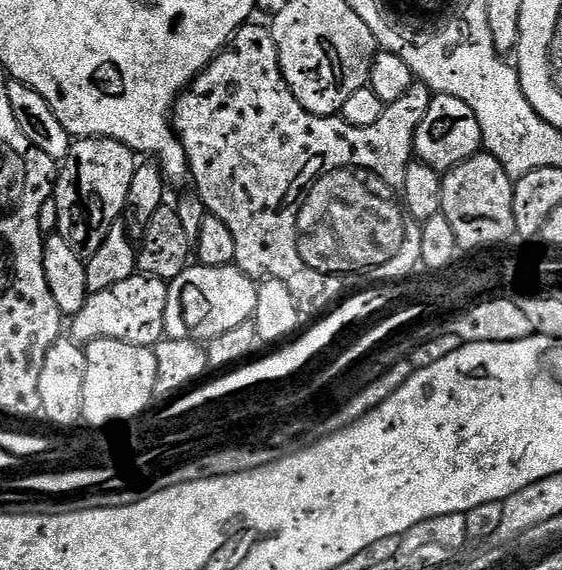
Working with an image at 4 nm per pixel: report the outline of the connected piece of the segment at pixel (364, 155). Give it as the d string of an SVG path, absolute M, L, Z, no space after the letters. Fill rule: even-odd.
M248 21L244 23L238 32L231 37L229 43L222 48L222 52L215 55L209 65L194 78L193 83L178 96L172 112L172 126L178 136L178 142L182 144L182 148L186 151L184 163L185 166L190 166L190 175L194 178L193 190L198 195L200 201L203 202L207 212L217 217L220 221L224 221L224 225L228 225L228 230L232 233L232 241L236 241L234 263L245 275L250 276L250 278L255 281L261 281L269 277L284 281L284 285L292 285L292 283L296 283L296 281L306 281L306 279L310 279L310 277L308 277L308 269L306 269L306 253L308 253L307 209L300 209L300 207L306 207L308 203L320 201L322 186L330 185L330 183L340 183L340 173L338 173L338 171L344 170L345 167L351 167L354 171L367 171L363 175L352 176L349 184L351 188L360 188L360 195L353 197L354 213L356 213L358 217L364 219L364 215L366 215L366 211L368 211L366 205L372 205L372 199L370 199L370 182L372 181L378 185L378 188L392 193L392 201L398 203L394 206L394 209L404 209L402 204L404 173L412 161L416 129L420 129L420 121L424 121L424 113L428 113L428 105L432 98L432 92L425 83L421 81L414 82L408 89L408 93L404 93L404 97L400 97L400 101L386 104L380 121L376 121L376 125L372 125L371 127L348 125L340 117L314 115L308 109L304 109L304 105L300 105L300 101L296 101L296 97L292 93L292 89L280 69L280 57L276 49L273 30L271 30L269 26L264 27L254 22L255 21Z

